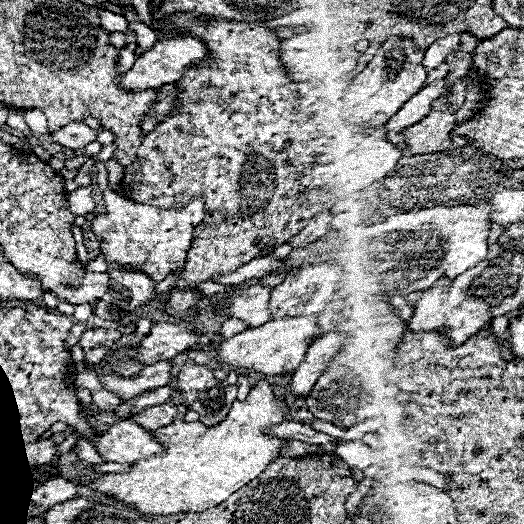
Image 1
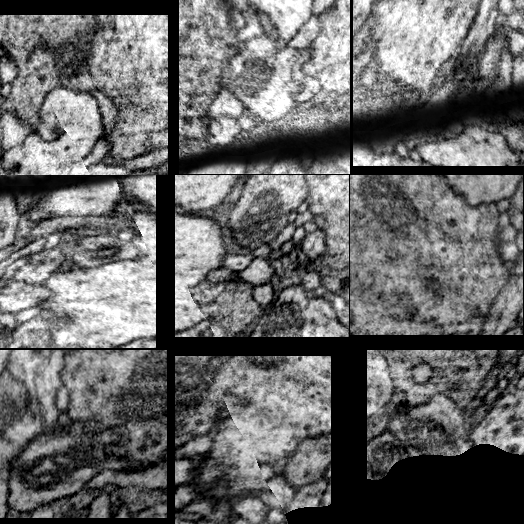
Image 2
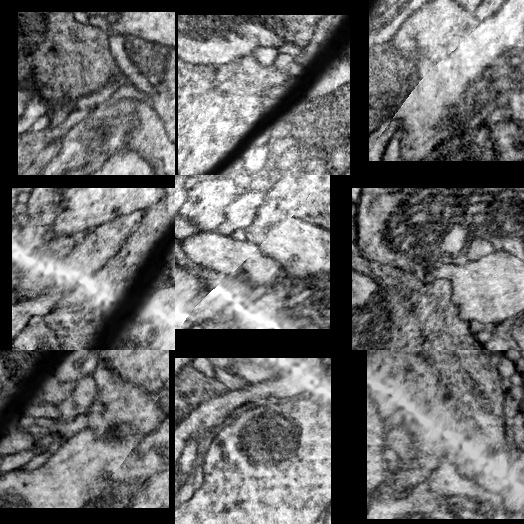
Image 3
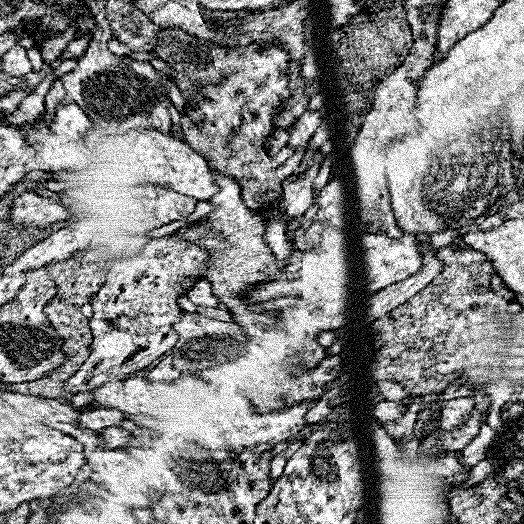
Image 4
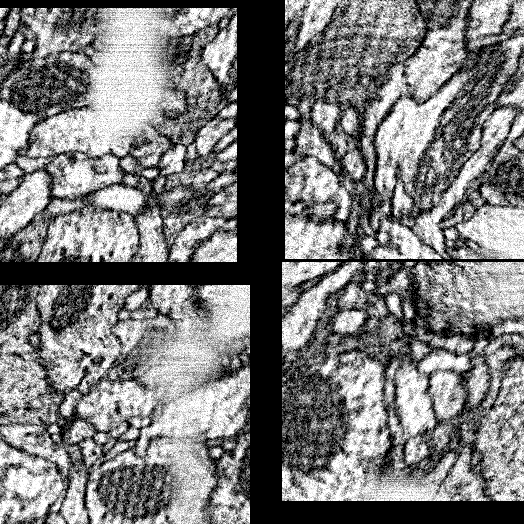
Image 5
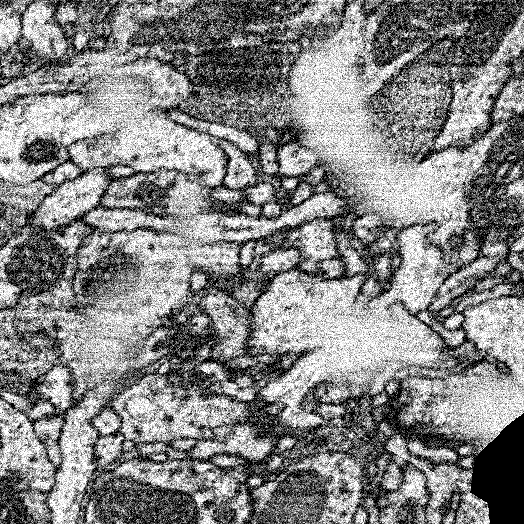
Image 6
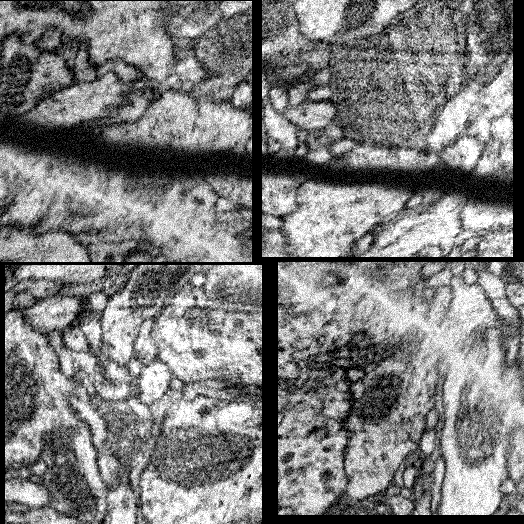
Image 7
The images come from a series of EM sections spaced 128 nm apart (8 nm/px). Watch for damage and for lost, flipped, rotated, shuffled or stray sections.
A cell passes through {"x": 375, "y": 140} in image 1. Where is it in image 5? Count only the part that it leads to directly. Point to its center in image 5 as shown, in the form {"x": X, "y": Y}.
{"x": 291, "y": 19}

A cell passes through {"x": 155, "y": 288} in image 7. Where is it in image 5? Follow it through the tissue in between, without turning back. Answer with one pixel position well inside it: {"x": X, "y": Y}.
{"x": 73, "y": 508}

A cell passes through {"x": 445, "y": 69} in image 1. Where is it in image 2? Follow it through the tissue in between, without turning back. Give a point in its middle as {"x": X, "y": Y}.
{"x": 307, "y": 34}

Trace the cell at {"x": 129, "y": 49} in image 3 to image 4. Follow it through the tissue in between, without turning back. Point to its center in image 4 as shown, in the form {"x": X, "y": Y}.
{"x": 191, "y": 62}

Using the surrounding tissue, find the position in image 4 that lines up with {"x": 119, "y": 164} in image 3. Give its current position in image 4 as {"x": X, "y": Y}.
{"x": 137, "y": 144}

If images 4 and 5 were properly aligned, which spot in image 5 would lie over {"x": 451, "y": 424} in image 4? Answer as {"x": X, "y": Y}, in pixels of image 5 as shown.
{"x": 501, "y": 399}

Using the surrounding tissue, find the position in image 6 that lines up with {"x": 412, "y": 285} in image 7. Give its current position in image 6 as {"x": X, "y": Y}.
{"x": 327, "y": 408}

